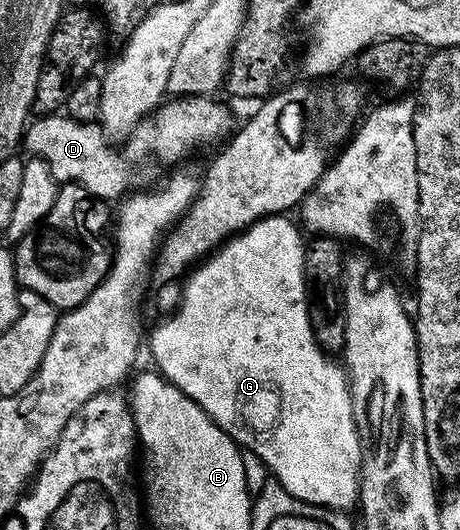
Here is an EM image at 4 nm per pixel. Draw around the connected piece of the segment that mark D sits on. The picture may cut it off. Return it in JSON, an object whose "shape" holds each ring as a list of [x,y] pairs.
{"shape":[[[177,96],[169,101],[157,106],[152,116],[142,118],[125,138],[122,154],[105,146],[107,137],[100,125],[77,122],[61,112],[34,117],[23,131],[23,146],[30,150],[30,155],[45,162],[56,183],[82,186],[97,200],[117,200],[130,189],[128,186],[136,180],[137,170],[160,162],[177,162],[196,146],[228,139],[234,129],[228,108],[221,102],[213,102],[217,100],[212,97]]]}

